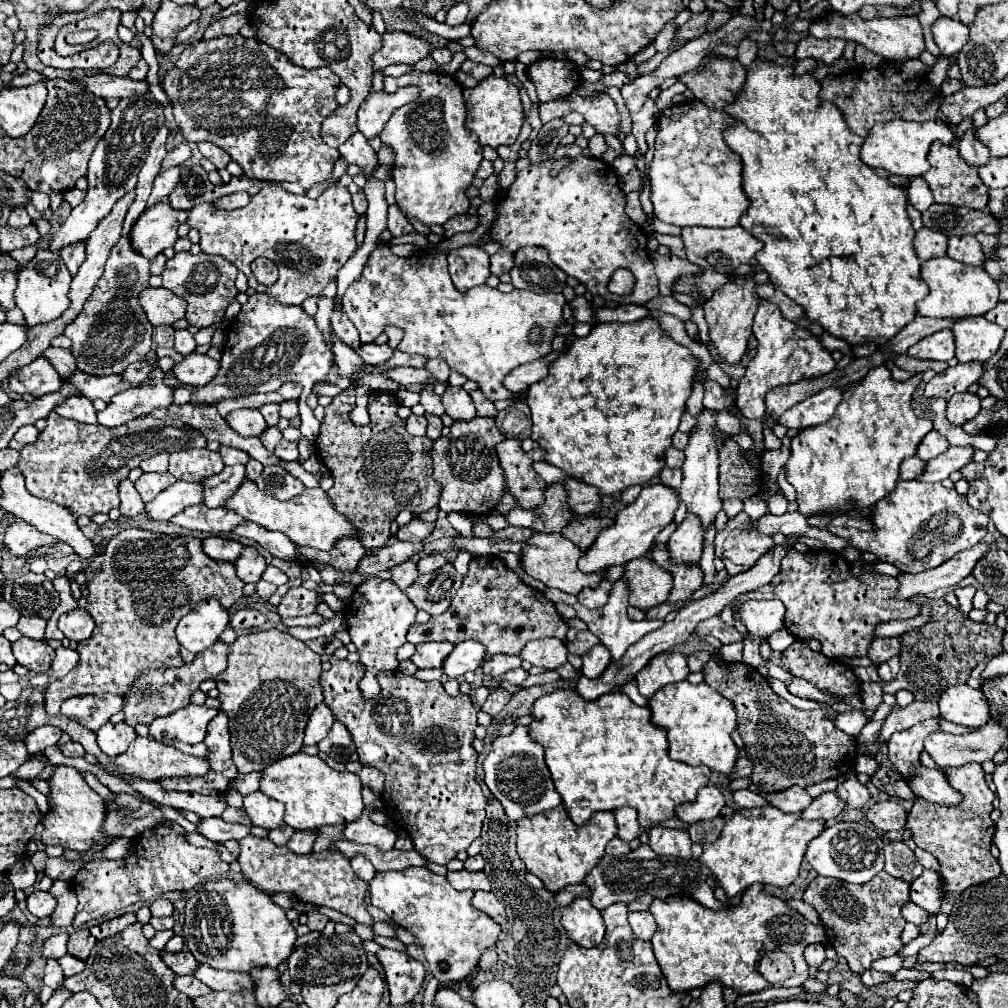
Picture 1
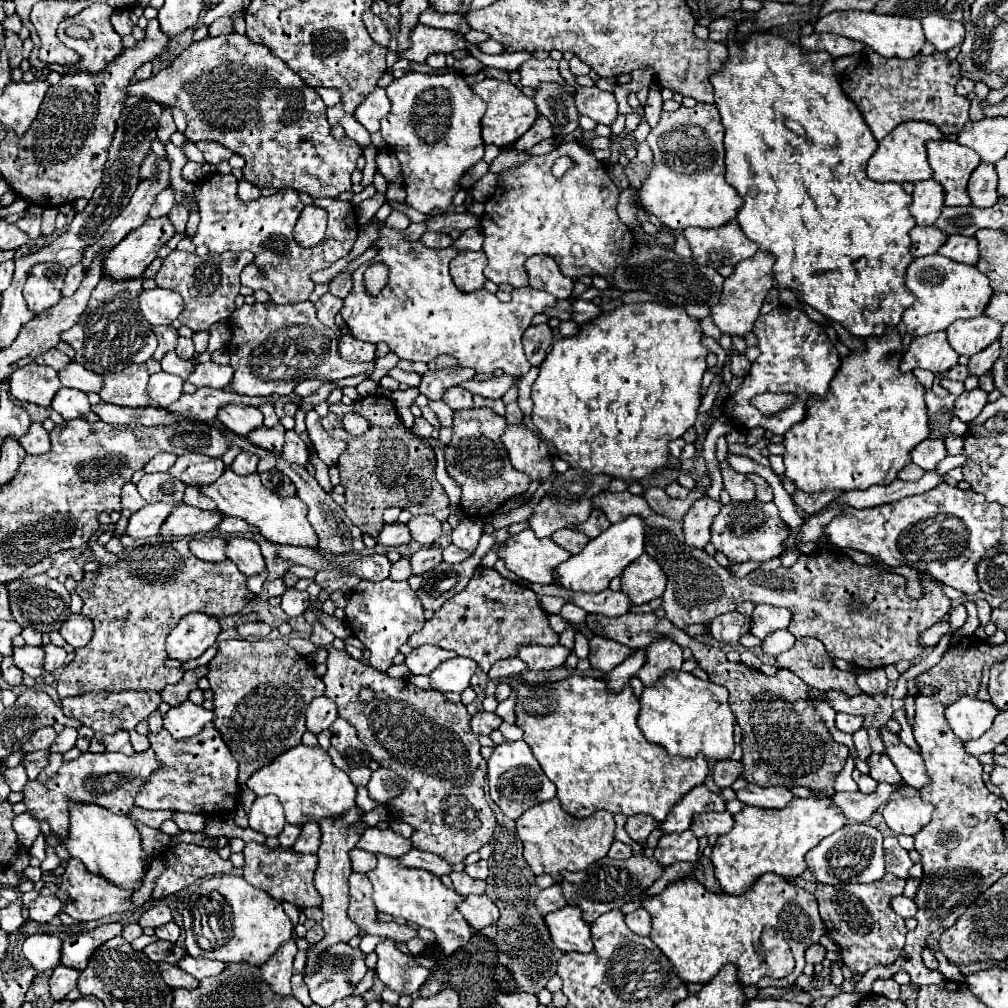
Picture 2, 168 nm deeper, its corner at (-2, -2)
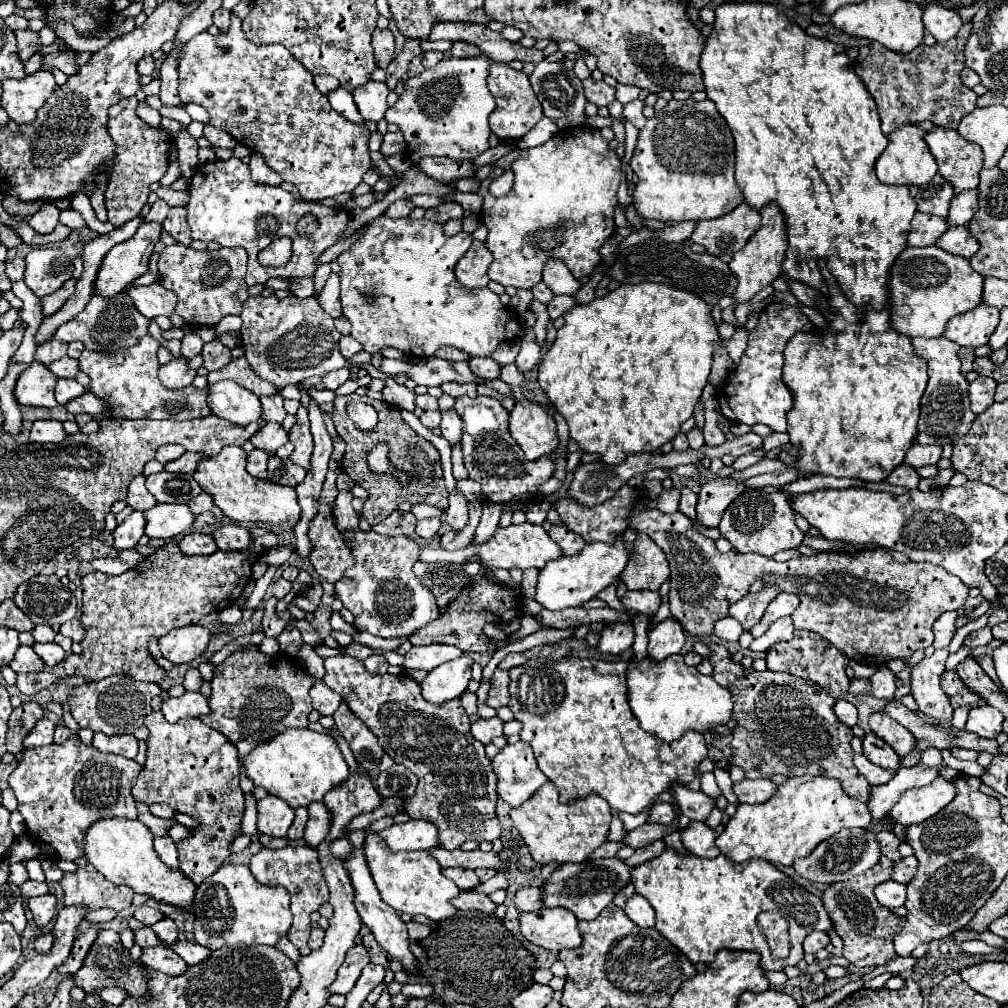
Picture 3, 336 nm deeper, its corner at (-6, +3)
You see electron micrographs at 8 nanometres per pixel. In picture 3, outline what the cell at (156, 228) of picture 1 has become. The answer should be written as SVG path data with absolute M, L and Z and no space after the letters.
M141 223L141 227L137 229L137 233L135 233L131 239L127 239L127 241L123 241L123 243L115 245L115 247L103 257L103 263L101 263L101 269L99 269L99 273L97 273L97 281L95 281L95 293L97 293L97 295L103 295L105 299L115 297L117 293L125 291L137 277L141 277L143 273L147 273L147 269L149 269L149 267L147 267L149 255L153 253L155 243L159 241L161 229L163 229L163 227L157 225L157 223Z

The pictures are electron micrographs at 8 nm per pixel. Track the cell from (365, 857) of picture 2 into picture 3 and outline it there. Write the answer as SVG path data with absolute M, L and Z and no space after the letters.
M337 839L337 843L331 843L331 853L337 857L337 859L345 859L349 853L351 853L351 843L349 839Z

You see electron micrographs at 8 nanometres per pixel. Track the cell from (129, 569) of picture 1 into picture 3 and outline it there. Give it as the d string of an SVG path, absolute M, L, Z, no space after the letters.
M255 527L251 533L251 547L247 551L215 551L213 555L199 555L187 557L175 547L177 543L167 543L159 549L159 553L145 557L137 567L129 569L123 575L111 577L105 573L91 573L83 577L83 605L81 605L81 623L85 627L85 637L81 641L81 653L69 655L65 659L67 675L85 675L89 681L99 681L109 675L131 675L137 681L159 683L165 677L165 671L153 661L151 653L147 651L147 643L151 637L163 637L171 629L199 623L209 613L217 613L229 605L233 605L245 585L251 579L251 567L259 561L271 548L277 547L277 533L271 529Z

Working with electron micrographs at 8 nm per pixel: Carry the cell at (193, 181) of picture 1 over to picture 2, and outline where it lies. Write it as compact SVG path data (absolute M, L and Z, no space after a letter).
M177 204L177 206L173 206L171 212L167 214L169 220L173 222L173 226L177 228L177 232L185 232L185 224L187 224L189 212L191 212L191 206L187 206L187 204Z

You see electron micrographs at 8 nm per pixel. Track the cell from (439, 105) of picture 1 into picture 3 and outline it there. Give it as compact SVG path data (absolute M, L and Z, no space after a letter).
M483 53L467 59L449 57L405 81L401 97L387 109L385 119L403 131L411 161L423 157L473 161L489 149L489 115L495 109L495 99L487 89L489 67L491 61Z

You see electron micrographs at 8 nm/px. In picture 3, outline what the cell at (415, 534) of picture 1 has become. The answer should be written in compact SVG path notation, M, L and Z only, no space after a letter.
M393 511L385 521L373 525L371 529L379 535L413 535L415 531L415 523L417 519L413 517L413 513L399 513Z

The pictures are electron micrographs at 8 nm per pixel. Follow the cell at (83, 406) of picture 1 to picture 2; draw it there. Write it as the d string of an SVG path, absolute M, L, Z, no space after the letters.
M61 388L55 394L51 408L59 412L65 420L73 420L73 418L81 418L83 414L87 414L91 410L91 404L87 400L87 394L83 394L81 390Z

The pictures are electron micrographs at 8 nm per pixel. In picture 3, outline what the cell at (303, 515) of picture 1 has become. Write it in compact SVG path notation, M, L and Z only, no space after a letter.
M235 445L223 447L219 455L205 457L205 461L199 463L199 467L193 473L193 479L203 487L203 491L207 491L213 497L215 505L223 511L225 517L233 521L253 521L253 523L265 523L265 525L269 523L285 531L293 529L301 513L295 489L283 487L271 481L263 481L263 479L253 479L245 471L245 459L247 459L247 453L241 447L235 447Z

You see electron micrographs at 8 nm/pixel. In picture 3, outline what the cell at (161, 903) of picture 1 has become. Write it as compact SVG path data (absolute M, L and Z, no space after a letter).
M143 905L143 907L139 907L137 911L135 911L135 915L133 915L137 921L141 921L143 925L147 925L147 927L151 927L153 923L157 923L159 919L163 919L163 915L157 911L157 909L153 909L153 907L149 907L149 905Z

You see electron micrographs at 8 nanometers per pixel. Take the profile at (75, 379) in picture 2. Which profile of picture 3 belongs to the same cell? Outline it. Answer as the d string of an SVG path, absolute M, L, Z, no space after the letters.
M63 357L51 365L47 365L47 369L57 375L57 377L67 377L67 379L73 379L79 371L79 363L77 359L71 359L71 357Z

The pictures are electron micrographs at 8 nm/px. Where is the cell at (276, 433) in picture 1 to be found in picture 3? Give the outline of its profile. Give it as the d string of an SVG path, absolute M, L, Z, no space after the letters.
M265 423L259 433L251 437L251 443L257 449L263 449L267 453L275 453L281 445L287 443L287 433L279 423Z

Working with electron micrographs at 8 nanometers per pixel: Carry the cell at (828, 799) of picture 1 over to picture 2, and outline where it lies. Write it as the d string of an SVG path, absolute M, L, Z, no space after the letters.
M879 784L873 794L863 794L863 792L835 792L833 802L841 808L841 812L851 820L851 822L865 822L871 818L879 806L883 806L889 800L889 794L901 786L891 786L891 784Z

